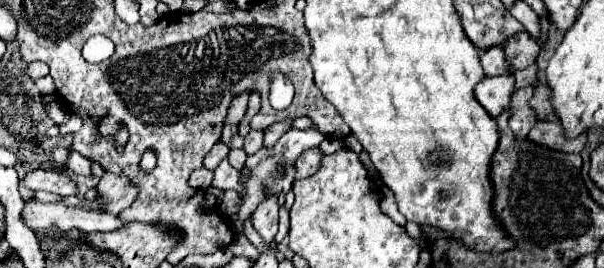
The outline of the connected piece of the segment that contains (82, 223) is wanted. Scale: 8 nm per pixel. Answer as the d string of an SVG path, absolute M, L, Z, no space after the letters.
M36 199L24 201L22 215L24 215L24 223L30 229L56 227L60 231L80 229L84 233L94 233L94 231L114 231L124 225L118 221L116 215L104 211L66 207L62 203L40 203Z

